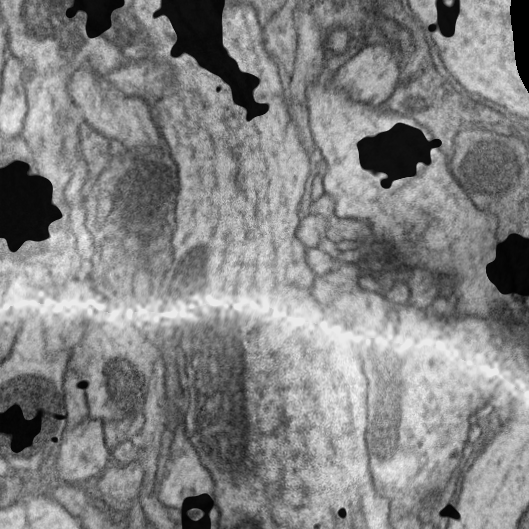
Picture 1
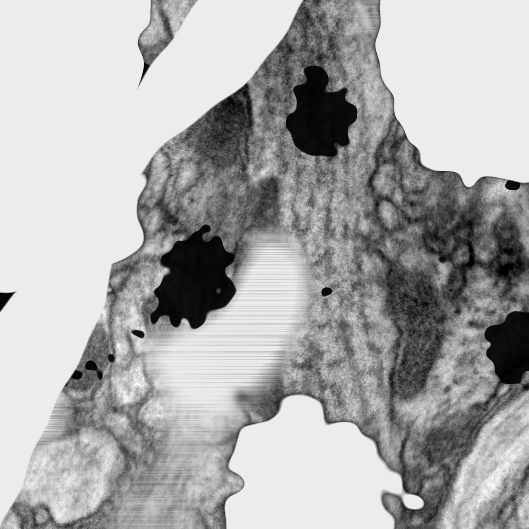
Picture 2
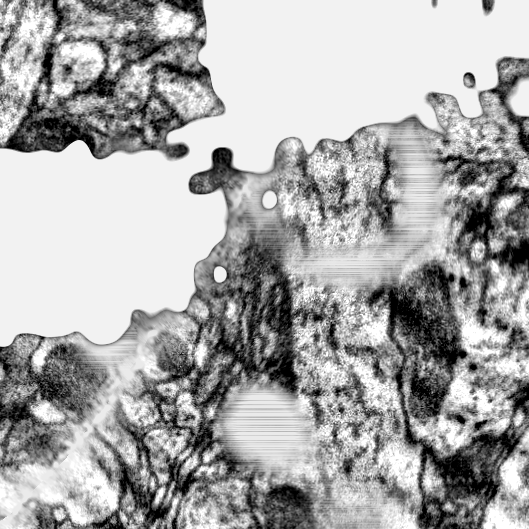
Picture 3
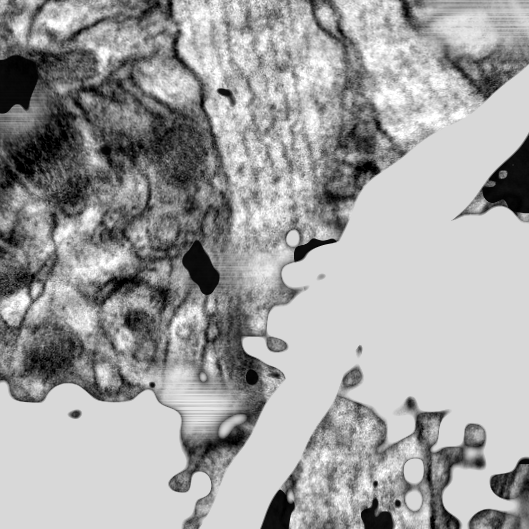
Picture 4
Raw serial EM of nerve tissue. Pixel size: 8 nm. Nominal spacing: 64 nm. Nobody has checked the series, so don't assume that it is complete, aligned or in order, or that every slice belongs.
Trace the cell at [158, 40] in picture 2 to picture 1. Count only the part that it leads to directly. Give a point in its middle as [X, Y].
[129, 118]

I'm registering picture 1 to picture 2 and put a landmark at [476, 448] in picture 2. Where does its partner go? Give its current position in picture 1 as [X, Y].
[465, 502]

